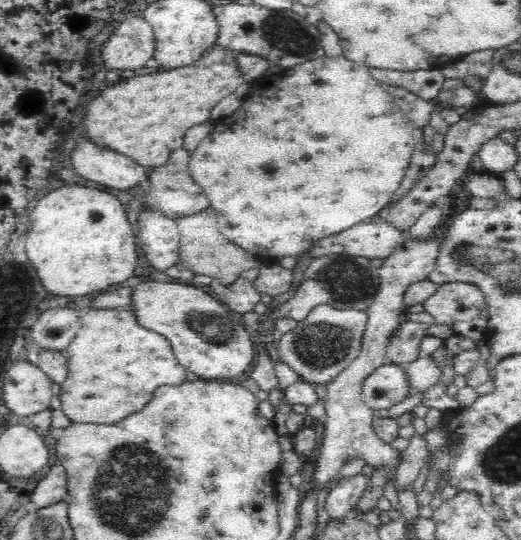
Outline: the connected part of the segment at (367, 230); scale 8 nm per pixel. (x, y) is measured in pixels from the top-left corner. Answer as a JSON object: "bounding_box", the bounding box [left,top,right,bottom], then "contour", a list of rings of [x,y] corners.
{"bounding_box":[309,220,406,259],"contour":[[[387,220],[379,223],[364,222],[313,242],[309,252],[314,259],[336,253],[385,259],[406,238],[406,232],[400,232]]]}

